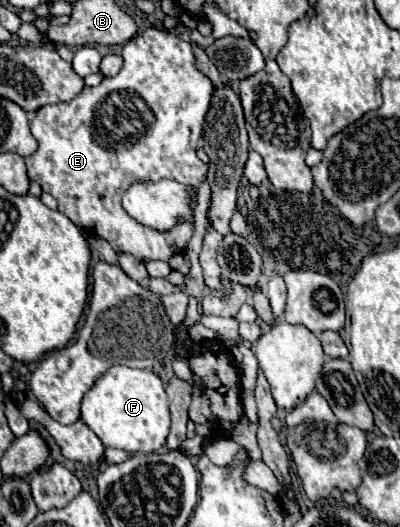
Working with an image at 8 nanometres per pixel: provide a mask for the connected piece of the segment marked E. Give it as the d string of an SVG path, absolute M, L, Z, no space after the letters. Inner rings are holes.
M150 25L138 37L130 39L122 49L122 57L124 67L116 77L104 77L98 87L84 87L82 93L70 103L44 105L36 111L30 129L38 141L38 151L26 157L28 177L58 201L60 213L64 213L78 227L106 239L114 251L132 253L140 261L168 261L172 255L186 251L188 241L194 235L194 223L176 223L172 231L156 231L136 223L136 219L132 219L122 209L120 199L132 183L176 179L178 183L198 191L198 187L206 181L208 165L202 163L196 157L196 151L190 147L190 119L206 117L212 99L212 83L194 67L194 53L190 43L180 37L166 35L154 25ZM134 93L146 103L144 109L134 101ZM98 133L104 133L104 141L98 137Z

